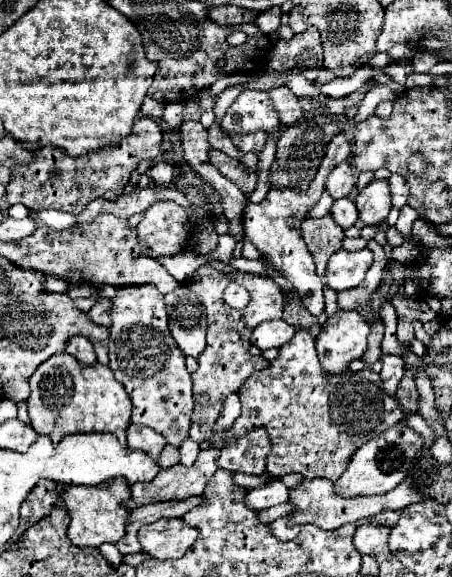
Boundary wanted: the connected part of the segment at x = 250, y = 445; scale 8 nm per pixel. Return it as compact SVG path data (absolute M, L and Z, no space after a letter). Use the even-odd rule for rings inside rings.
M255 428L243 438L229 442L221 448L221 456L217 460L219 468L229 472L243 472L243 474L263 474L265 472L265 458L271 450L269 436L265 428Z

